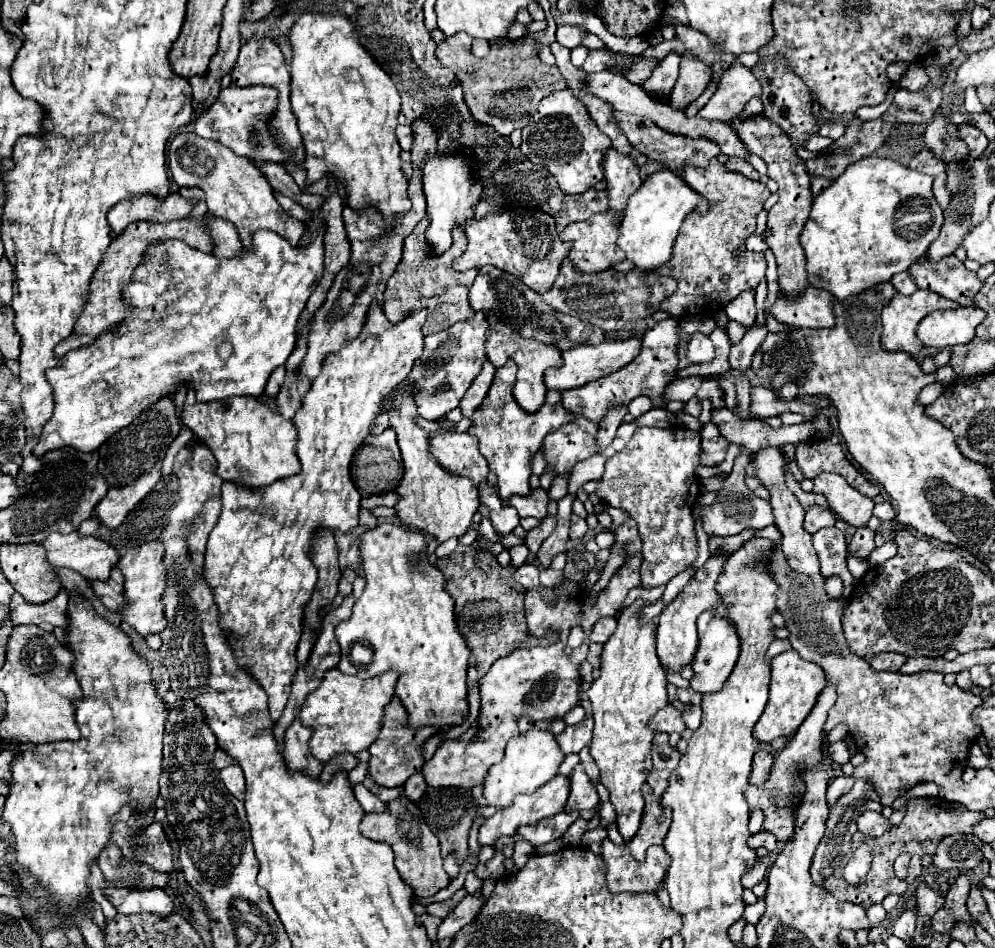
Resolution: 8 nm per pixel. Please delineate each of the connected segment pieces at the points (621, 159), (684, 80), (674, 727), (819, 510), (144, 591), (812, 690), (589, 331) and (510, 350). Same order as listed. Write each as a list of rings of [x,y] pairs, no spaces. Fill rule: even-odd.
[[[610,149],[606,153],[604,179],[608,183],[606,191],[608,191],[610,209],[624,213],[628,197],[632,193],[636,193],[638,187],[642,185],[642,179],[638,175],[638,167],[634,165],[634,159],[618,153],[616,149]]]
[[[682,55],[680,77],[672,89],[670,105],[674,109],[684,109],[684,105],[696,101],[708,87],[712,77],[712,67],[694,55]]]
[[[666,705],[664,709],[660,709],[652,717],[650,727],[654,731],[664,731],[664,733],[682,733],[686,729],[682,723],[682,717],[680,717],[680,709],[676,709],[672,705]]]
[[[810,507],[806,511],[806,519],[804,519],[804,529],[808,533],[816,533],[818,529],[824,529],[824,527],[832,527],[836,523],[836,515],[830,511],[830,509],[824,509],[824,507]]]
[[[154,539],[150,543],[144,543],[140,547],[128,549],[124,557],[120,559],[120,571],[124,573],[124,597],[128,599],[126,609],[122,611],[122,617],[126,623],[130,623],[142,637],[150,633],[160,633],[166,627],[166,615],[164,615],[164,589],[166,589],[166,565],[164,565],[164,545],[160,539]]]
[[[794,649],[776,655],[770,661],[772,669],[772,679],[770,679],[770,699],[766,703],[766,709],[760,717],[760,721],[754,727],[754,737],[760,743],[770,743],[776,737],[792,737],[802,721],[810,715],[812,707],[816,705],[818,695],[826,687],[826,677],[824,671],[810,661],[804,661]]]
[[[558,313],[558,319],[562,321],[564,329],[566,329],[566,339],[558,343],[558,349],[560,351],[566,351],[566,349],[572,349],[576,345],[582,345],[582,343],[588,343],[588,345],[596,345],[596,343],[602,343],[606,337],[604,337],[604,331],[600,331],[598,327],[590,325],[590,323],[582,323],[580,319],[572,317],[572,315],[566,315],[566,313]]]
[[[490,325],[490,330],[486,341],[486,355],[488,361],[492,361],[494,367],[502,367],[506,363],[506,359],[512,359],[518,365],[518,377],[516,377],[516,385],[512,389],[512,395],[516,397],[516,403],[526,411],[526,413],[536,413],[544,401],[546,401],[546,385],[544,385],[544,371],[550,367],[560,367],[560,351],[556,347],[550,345],[542,345],[534,339],[524,339],[520,333],[516,331],[506,331],[495,329]]]

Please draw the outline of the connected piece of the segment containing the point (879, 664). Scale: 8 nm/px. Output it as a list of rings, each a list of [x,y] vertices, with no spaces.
[[[878,653],[870,665],[876,669],[876,671],[898,671],[904,663],[906,663],[908,657],[900,655],[900,653]]]

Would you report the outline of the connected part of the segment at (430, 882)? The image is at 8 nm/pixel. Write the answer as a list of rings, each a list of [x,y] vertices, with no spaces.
[[[404,795],[388,803],[386,813],[368,813],[360,823],[364,837],[372,841],[388,843],[396,853],[396,869],[400,877],[412,885],[416,897],[432,897],[440,889],[448,887],[448,875],[444,871],[444,861],[440,855],[440,843],[430,827],[424,823],[416,803],[410,803]]]

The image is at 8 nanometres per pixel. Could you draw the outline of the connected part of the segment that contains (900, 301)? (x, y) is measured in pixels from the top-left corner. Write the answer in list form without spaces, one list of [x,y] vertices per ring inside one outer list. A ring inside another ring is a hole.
[[[918,289],[918,291],[912,293],[912,295],[900,295],[900,293],[896,293],[896,295],[892,297],[892,301],[882,309],[882,315],[880,315],[880,317],[882,317],[882,347],[884,347],[886,351],[892,351],[892,353],[904,351],[904,353],[908,353],[908,355],[918,355],[920,349],[924,347],[922,341],[920,341],[918,335],[916,335],[918,323],[920,323],[928,313],[932,313],[932,311],[938,311],[938,309],[956,309],[956,307],[960,307],[960,305],[956,305],[954,301],[950,301],[950,299],[946,299],[946,297],[940,297],[940,295],[934,293],[934,291]]]

